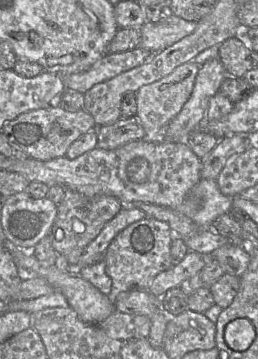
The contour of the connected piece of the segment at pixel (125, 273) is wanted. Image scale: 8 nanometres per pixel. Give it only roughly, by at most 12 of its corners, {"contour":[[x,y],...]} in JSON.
{"contour":[[145,217],[122,230],[102,262],[107,297],[148,290],[172,267],[174,234]]}

